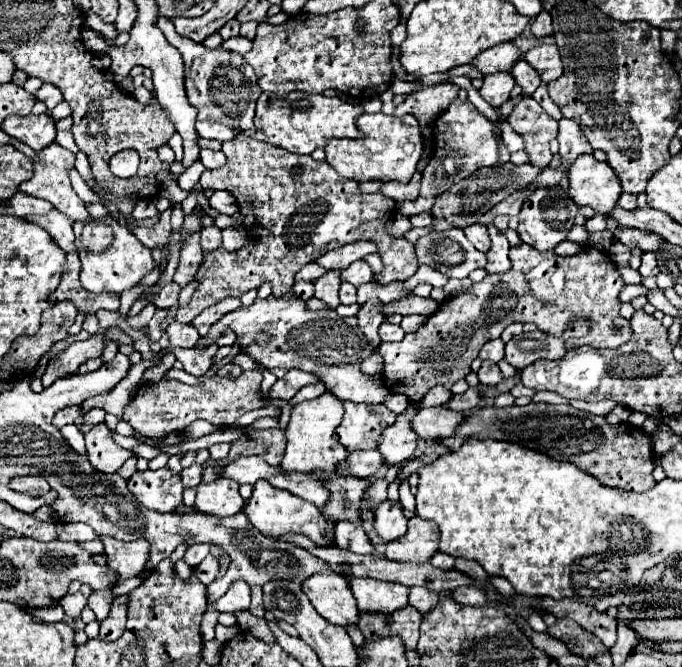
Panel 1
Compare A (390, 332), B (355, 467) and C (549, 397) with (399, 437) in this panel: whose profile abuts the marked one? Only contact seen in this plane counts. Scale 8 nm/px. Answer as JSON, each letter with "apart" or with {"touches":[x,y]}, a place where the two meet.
{"A":"apart","B":{"touches":[382,455]},"C":"apart"}

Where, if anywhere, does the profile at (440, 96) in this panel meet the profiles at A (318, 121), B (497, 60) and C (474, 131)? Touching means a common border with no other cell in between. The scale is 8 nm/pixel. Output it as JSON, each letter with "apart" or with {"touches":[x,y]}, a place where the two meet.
{"A":"apart","B":"apart","C":{"touches":[448,107]}}

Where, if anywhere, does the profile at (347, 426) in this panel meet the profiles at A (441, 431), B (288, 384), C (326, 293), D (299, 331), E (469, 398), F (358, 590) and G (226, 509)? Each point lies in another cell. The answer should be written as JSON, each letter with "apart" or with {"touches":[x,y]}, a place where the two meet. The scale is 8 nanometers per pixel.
{"A":"apart","B":"apart","C":"apart","D":{"touches":[362,402]},"E":"apart","F":"apart","G":"apart"}

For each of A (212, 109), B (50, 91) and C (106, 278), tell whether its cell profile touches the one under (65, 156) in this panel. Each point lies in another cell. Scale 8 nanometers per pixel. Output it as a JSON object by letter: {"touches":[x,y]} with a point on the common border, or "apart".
{"A":"apart","B":"apart","C":{"touches":[81,221]}}

